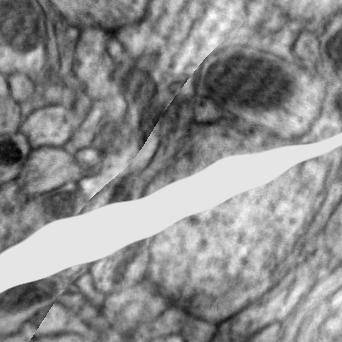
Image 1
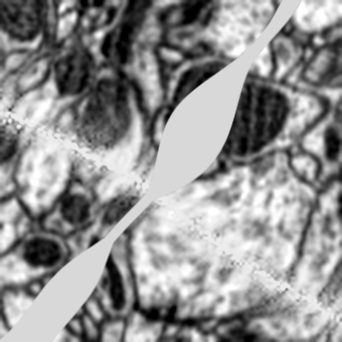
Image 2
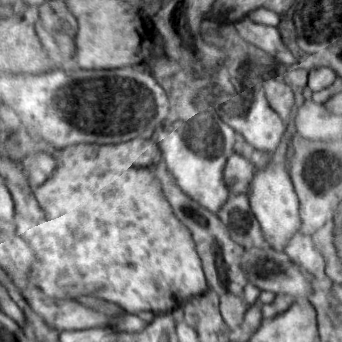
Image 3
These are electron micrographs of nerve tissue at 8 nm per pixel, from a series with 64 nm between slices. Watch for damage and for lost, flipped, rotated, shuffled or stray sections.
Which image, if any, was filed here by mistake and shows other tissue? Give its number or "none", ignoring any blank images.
none

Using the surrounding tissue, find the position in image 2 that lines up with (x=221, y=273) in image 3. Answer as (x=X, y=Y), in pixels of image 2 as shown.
(x=116, y=284)

